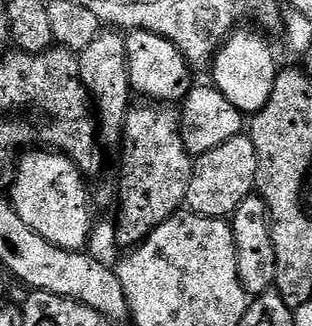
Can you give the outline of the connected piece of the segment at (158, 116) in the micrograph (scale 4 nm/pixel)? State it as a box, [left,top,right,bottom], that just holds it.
[117,103,194,247]

